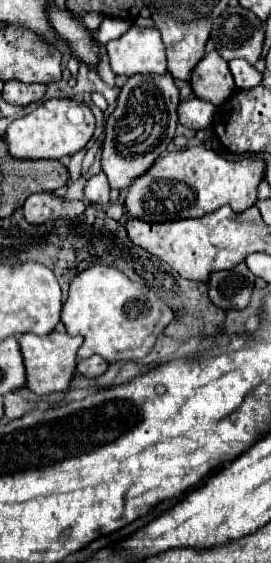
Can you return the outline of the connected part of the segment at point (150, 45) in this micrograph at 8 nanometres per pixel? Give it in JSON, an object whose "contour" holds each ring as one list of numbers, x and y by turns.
{"contour":[[133,25,119,39,109,41,107,55,111,61,111,69,117,75,137,75,137,73,165,73,165,45,161,41,161,33,151,29,141,29]]}

